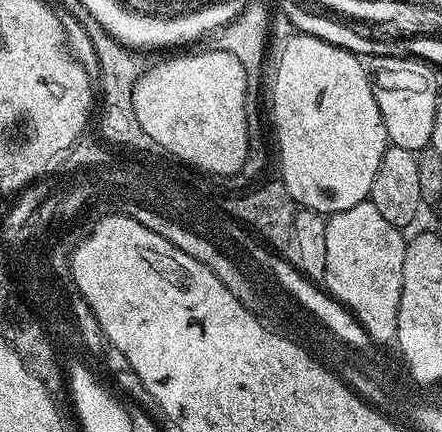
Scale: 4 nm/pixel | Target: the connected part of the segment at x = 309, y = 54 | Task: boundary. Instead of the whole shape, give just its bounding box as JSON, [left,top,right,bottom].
[272,34,388,214]

